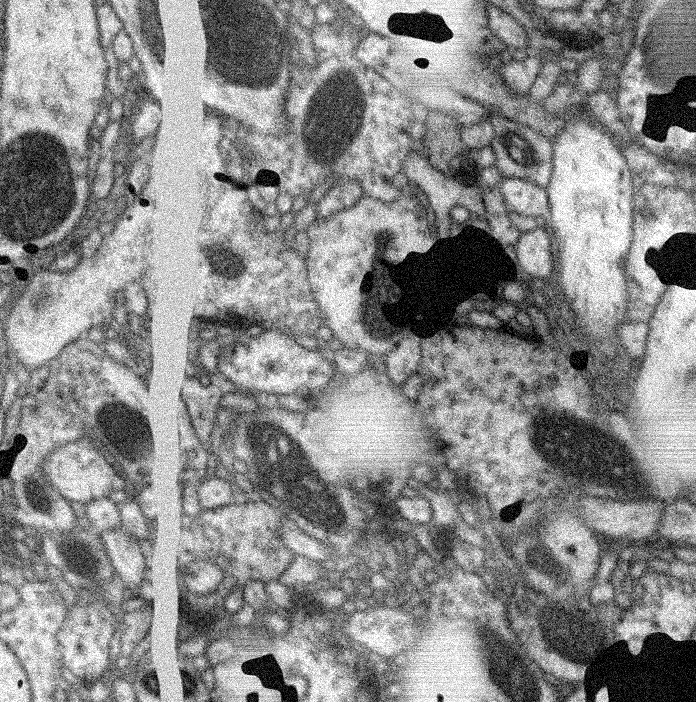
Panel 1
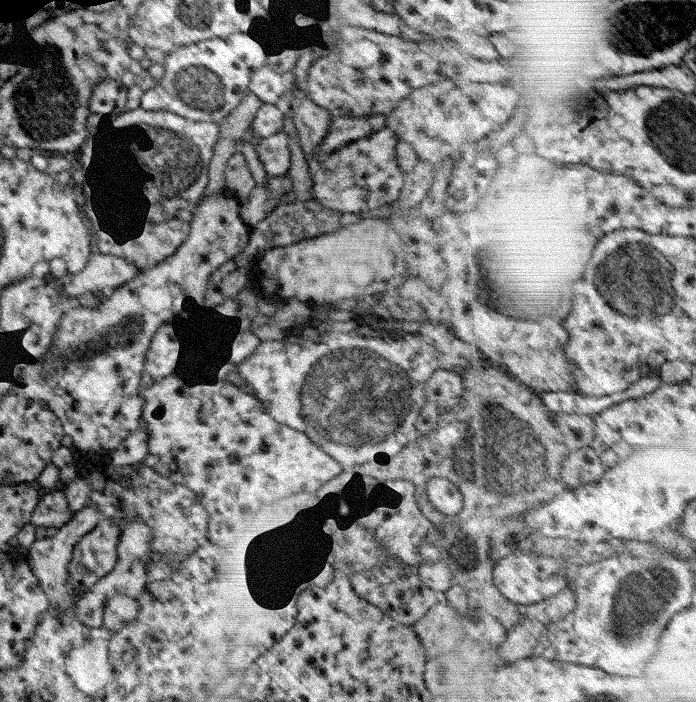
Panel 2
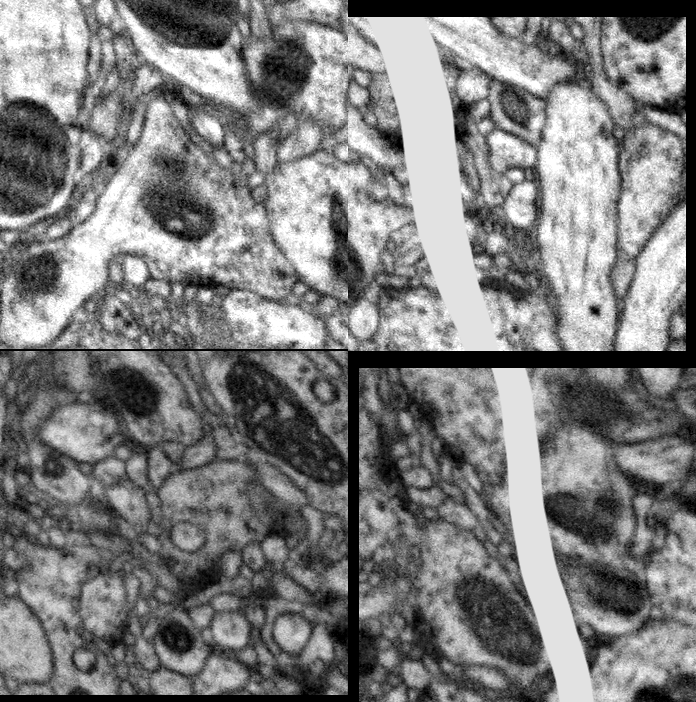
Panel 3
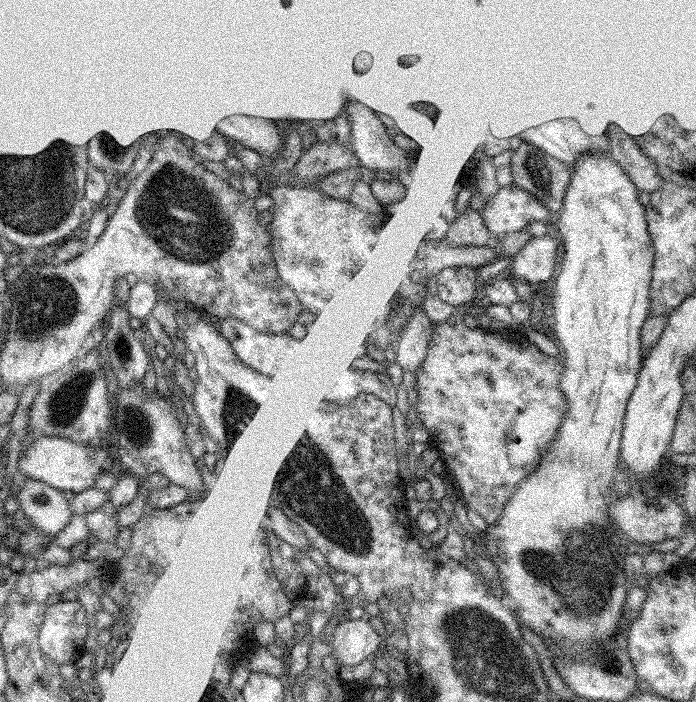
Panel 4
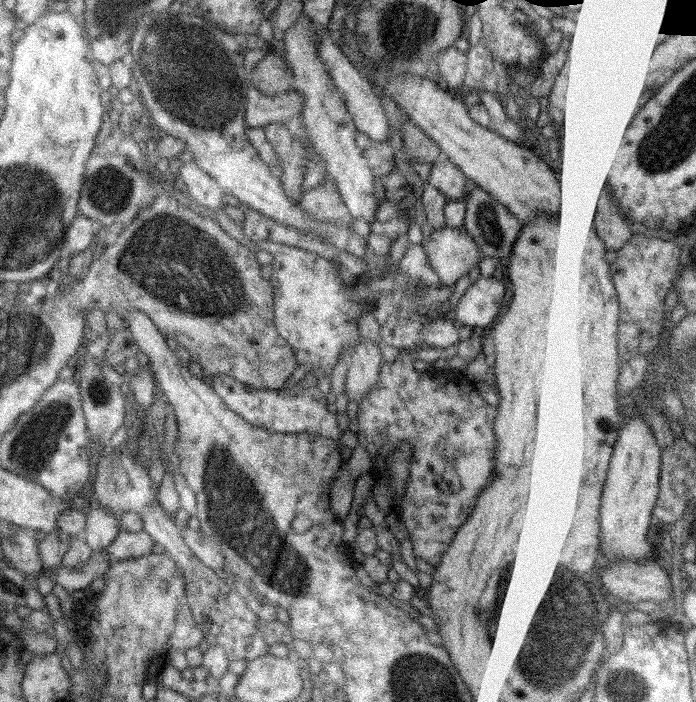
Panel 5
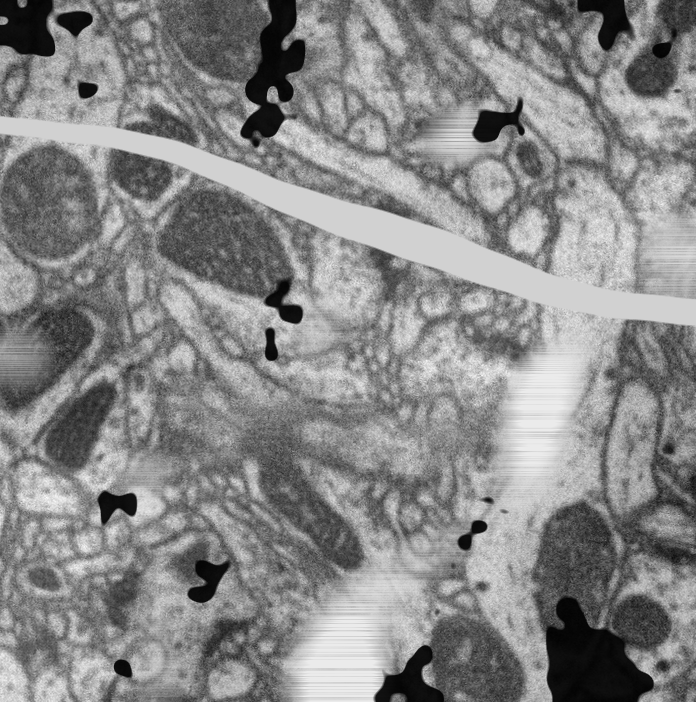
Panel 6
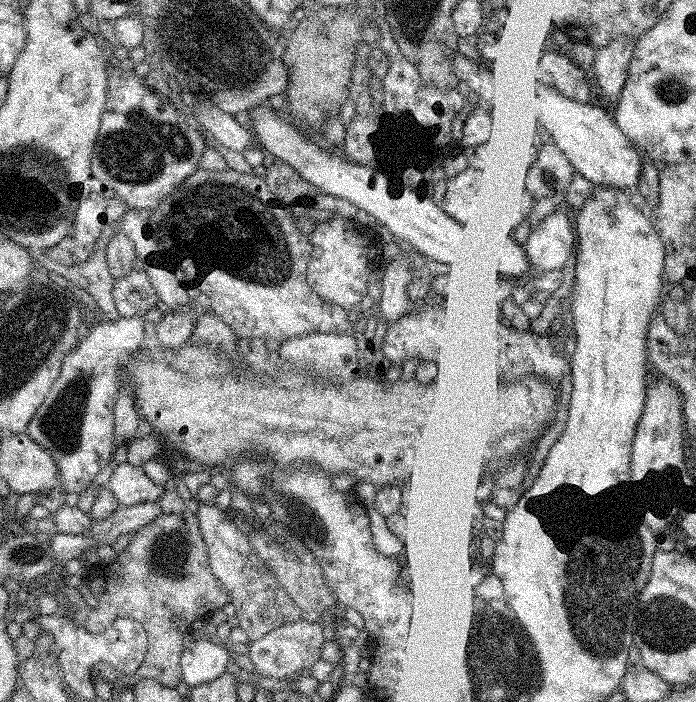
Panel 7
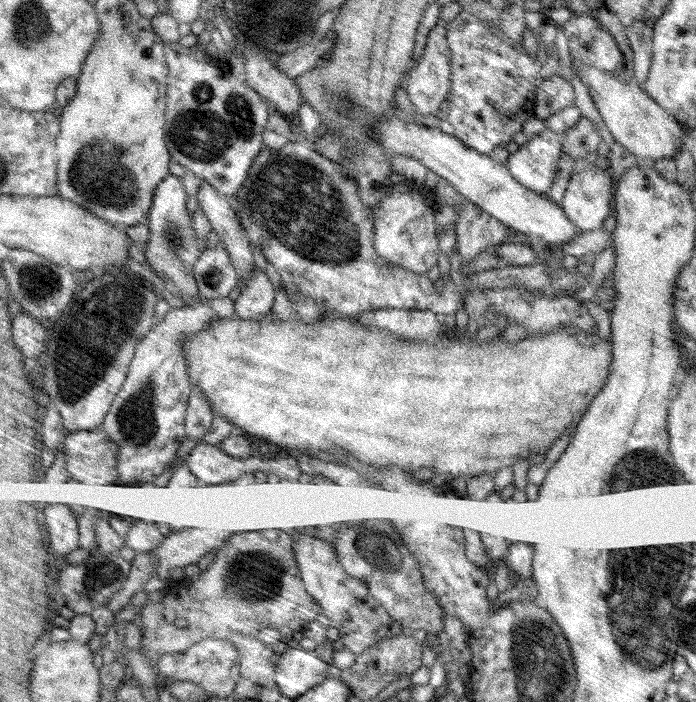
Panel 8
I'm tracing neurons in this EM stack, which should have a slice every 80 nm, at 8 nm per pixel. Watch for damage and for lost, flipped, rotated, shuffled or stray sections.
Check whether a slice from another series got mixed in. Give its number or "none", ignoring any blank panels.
2

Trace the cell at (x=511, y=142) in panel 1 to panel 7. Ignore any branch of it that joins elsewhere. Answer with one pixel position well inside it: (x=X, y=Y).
(x=549, y=175)

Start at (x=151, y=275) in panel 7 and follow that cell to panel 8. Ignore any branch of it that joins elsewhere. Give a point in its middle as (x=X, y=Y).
(x=218, y=210)

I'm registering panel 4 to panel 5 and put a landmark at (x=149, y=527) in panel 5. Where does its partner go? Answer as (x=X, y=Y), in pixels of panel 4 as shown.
(x=177, y=480)

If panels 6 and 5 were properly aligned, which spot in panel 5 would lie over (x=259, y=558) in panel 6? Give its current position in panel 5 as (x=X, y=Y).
(x=204, y=587)

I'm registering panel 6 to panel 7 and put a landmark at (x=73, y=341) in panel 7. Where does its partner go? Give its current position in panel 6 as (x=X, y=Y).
(x=89, y=362)

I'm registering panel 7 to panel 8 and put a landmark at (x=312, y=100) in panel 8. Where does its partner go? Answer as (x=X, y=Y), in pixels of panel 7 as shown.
(x=256, y=135)

